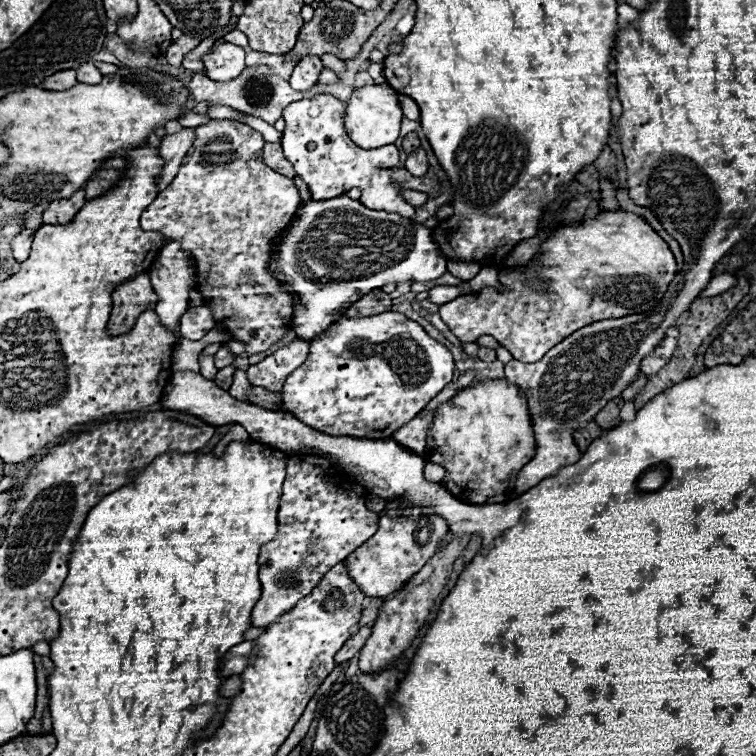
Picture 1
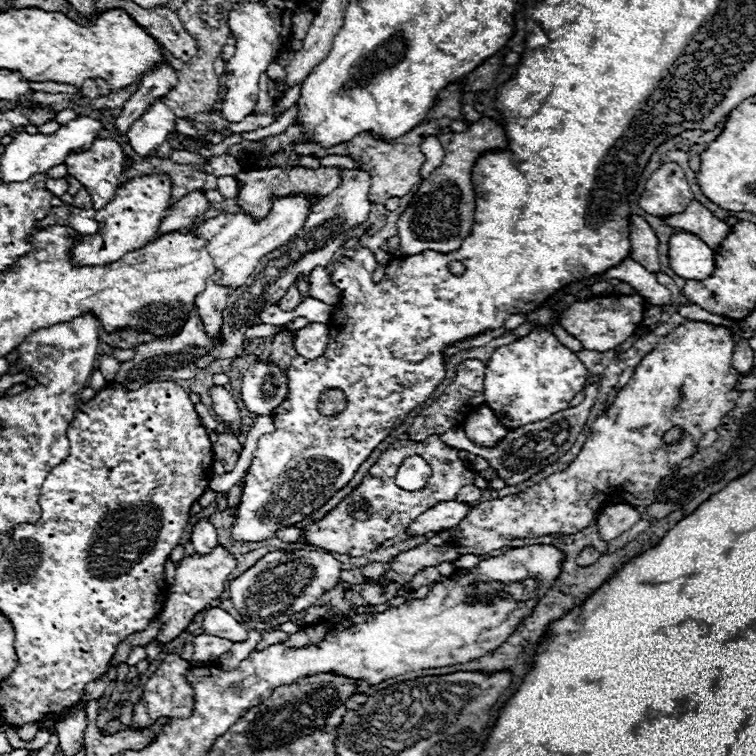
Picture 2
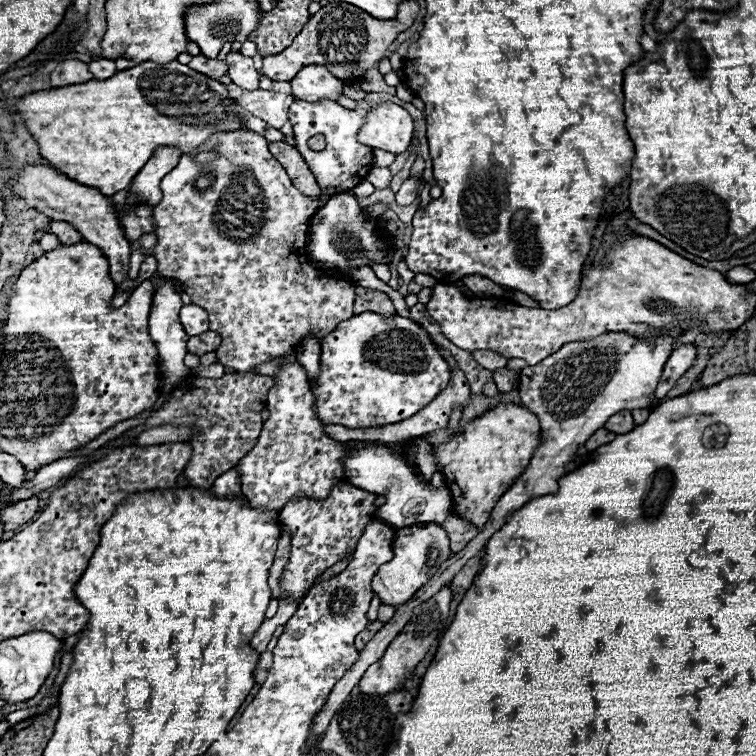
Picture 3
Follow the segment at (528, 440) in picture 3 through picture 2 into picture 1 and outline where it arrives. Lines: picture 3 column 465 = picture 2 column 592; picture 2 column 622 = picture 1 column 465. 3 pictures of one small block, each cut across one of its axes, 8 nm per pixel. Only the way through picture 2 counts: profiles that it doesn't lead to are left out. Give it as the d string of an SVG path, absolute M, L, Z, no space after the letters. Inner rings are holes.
M482 380L468 388L462 388L448 402L440 404L436 418L428 432L426 456L430 462L438 462L446 468L446 476L440 482L454 498L462 498L468 504L500 504L508 500L506 490L514 488L516 476L524 464L528 464L536 454L536 440L532 432L532 420L526 404L524 392L512 382L500 380Z

